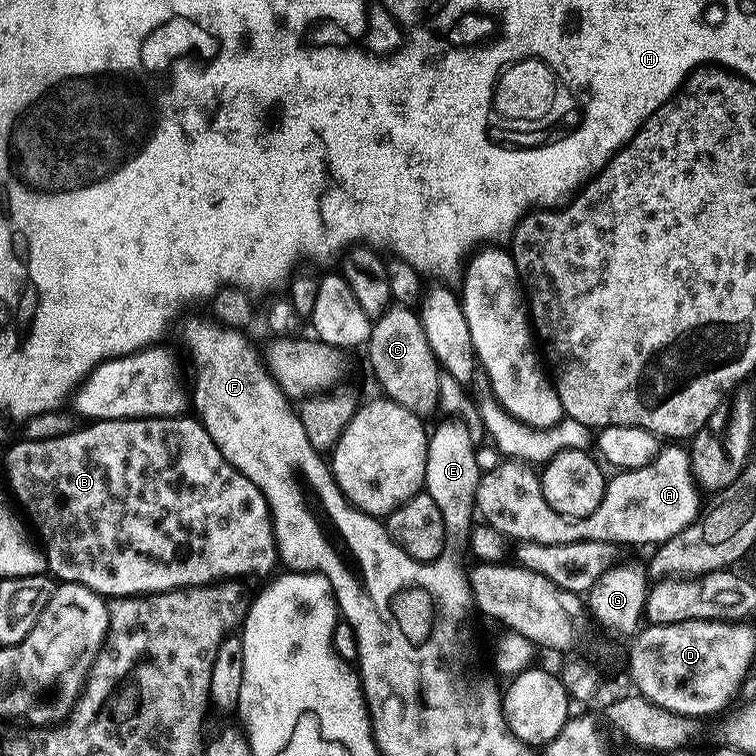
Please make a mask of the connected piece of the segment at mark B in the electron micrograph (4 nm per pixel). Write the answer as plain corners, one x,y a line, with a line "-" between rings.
181,414
178,416
149,416
147,418
137,418
134,420
98,420
92,423
83,425
84,428
73,429
73,432
66,435
60,435
52,439
40,439
40,440
18,440
14,446
10,447
6,458
4,460
4,468
6,470
6,476
10,486
8,486
13,499
20,502
21,506
28,512
29,516
33,518
35,526
40,532
40,536
44,542
42,543
45,561
49,571
53,572
51,575
62,582
72,582
79,584
85,589
91,590
105,598
131,598
133,596
139,596
141,594
155,594
158,592
170,592
177,590
187,590
191,587
207,587
213,585
218,581
225,579
240,580
242,576
268,576
271,577
273,573
277,571
276,568
276,554
278,558
278,532
274,527
274,516
270,511
268,505
268,499
264,496
264,492
258,486
254,486
254,482
250,482
250,478
246,478
241,472
238,471
220,453
220,447
213,442
210,438
210,434
205,430
204,425
200,423
199,419
193,418
191,415

